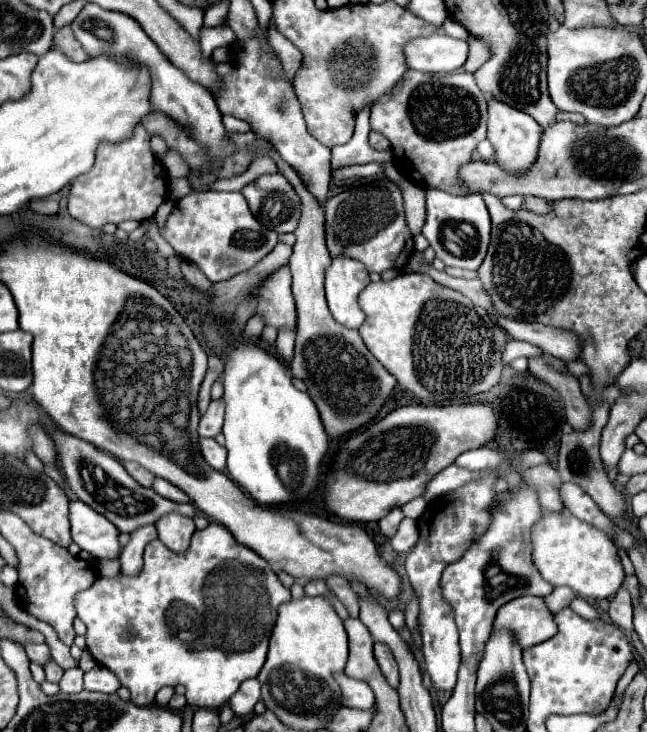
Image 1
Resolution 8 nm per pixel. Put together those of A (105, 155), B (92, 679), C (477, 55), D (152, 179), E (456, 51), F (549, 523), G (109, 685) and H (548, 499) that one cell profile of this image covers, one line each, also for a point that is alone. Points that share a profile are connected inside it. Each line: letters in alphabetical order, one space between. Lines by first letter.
A D
B G
C
E
F
H

